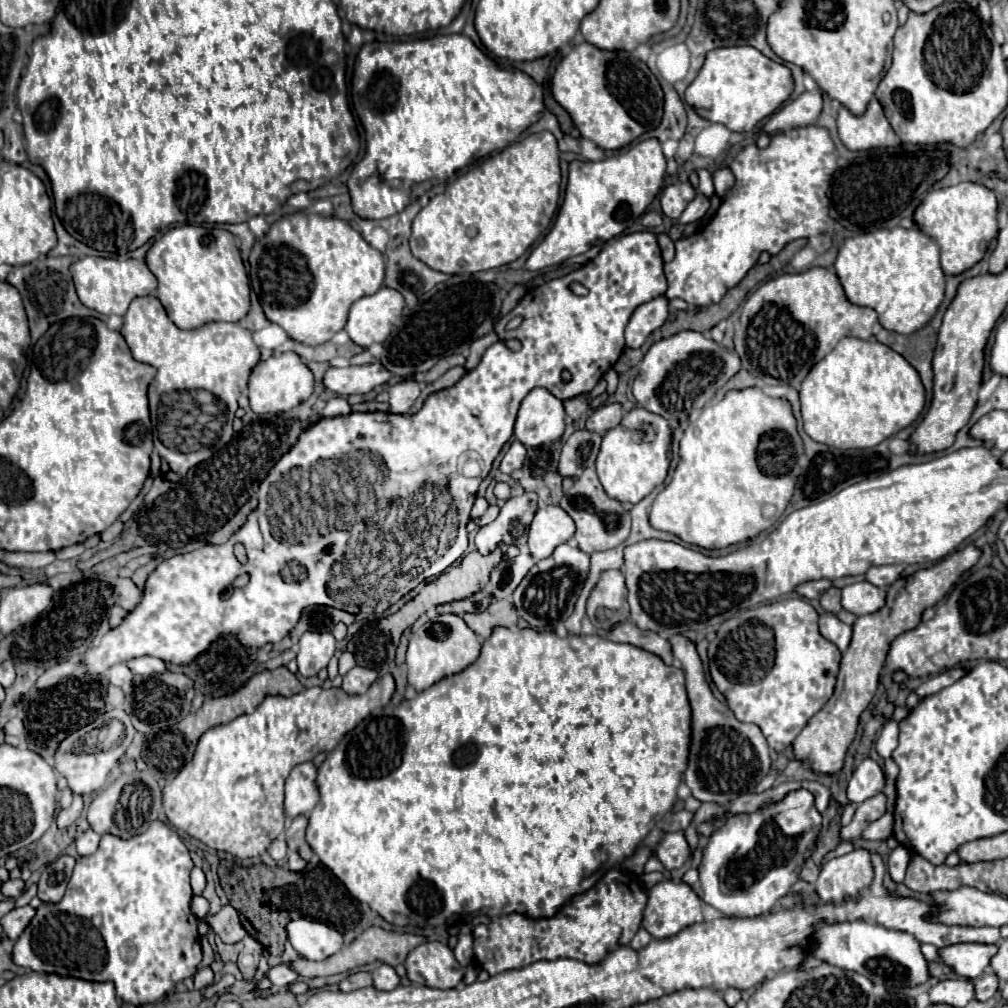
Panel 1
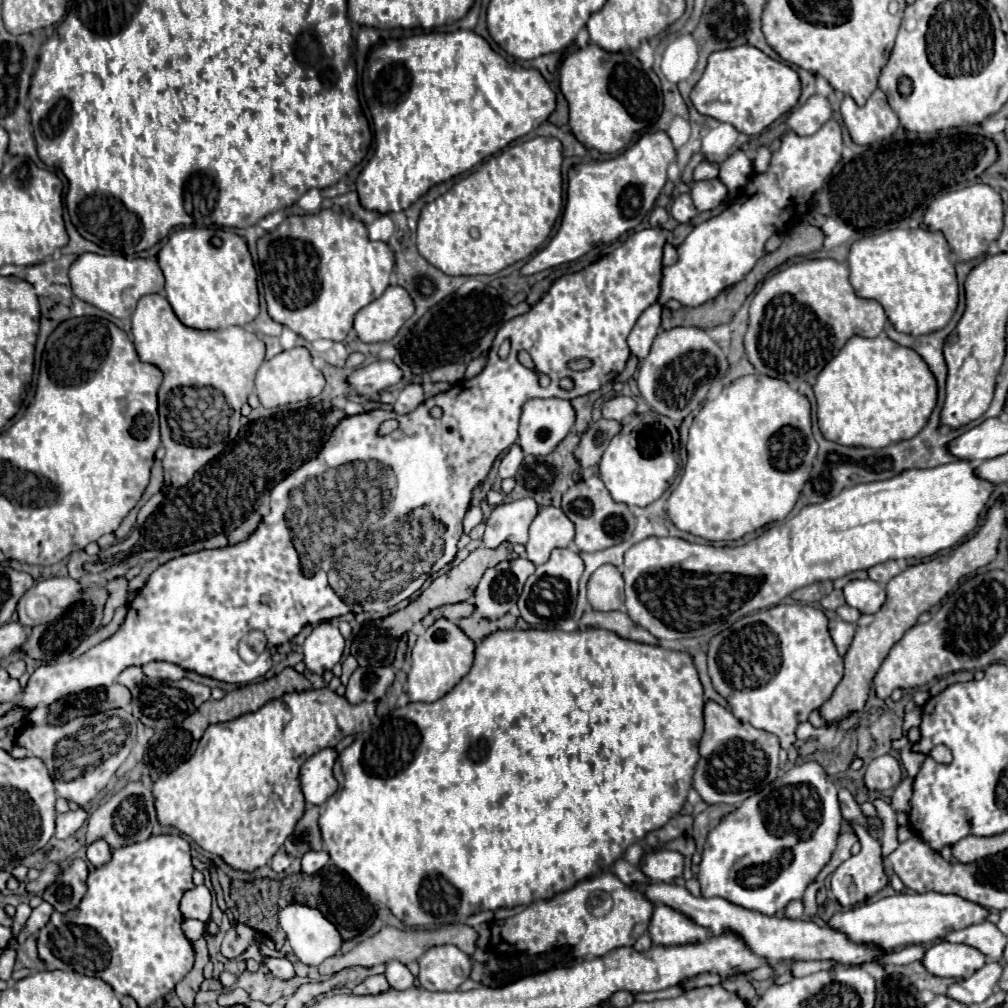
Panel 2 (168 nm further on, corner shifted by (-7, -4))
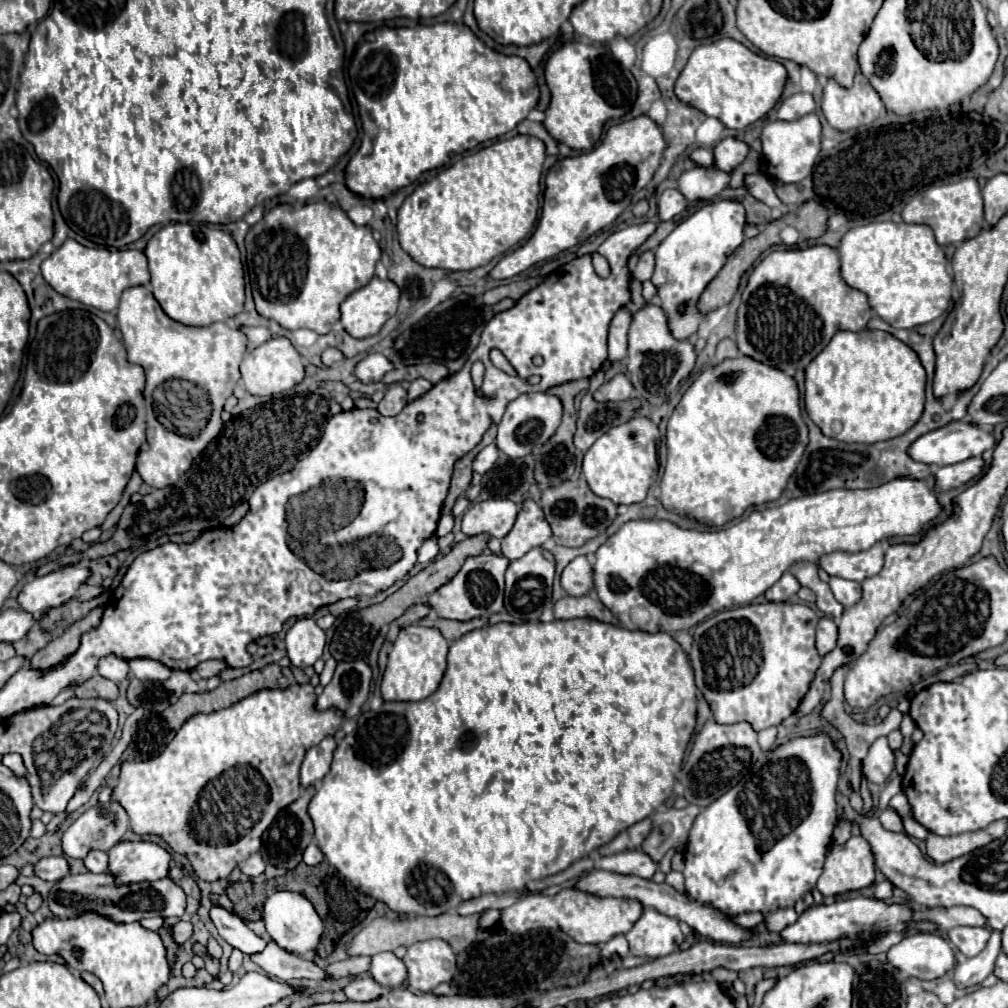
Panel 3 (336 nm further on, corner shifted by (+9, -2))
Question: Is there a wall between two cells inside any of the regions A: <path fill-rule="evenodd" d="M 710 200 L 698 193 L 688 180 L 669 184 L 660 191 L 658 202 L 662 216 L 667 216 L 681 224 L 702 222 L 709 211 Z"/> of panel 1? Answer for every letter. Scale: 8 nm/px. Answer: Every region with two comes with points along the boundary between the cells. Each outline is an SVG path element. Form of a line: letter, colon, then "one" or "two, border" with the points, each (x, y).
A: two, border (697, 192), (695, 198), (684, 208), (677, 221)

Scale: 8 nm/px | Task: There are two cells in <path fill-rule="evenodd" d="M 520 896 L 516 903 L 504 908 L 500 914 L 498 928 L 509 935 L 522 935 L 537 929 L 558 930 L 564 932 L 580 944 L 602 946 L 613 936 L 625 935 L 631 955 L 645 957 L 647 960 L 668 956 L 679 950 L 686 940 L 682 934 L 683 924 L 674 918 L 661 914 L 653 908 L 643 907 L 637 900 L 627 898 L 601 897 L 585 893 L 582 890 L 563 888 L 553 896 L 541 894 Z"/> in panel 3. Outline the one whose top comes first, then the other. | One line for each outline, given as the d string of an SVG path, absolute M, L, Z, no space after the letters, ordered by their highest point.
M563 888L553 896L541 894L536 896L520 896L516 903L504 908L500 914L498 928L509 935L522 935L537 929L558 930L564 932L580 944L602 946L613 936L625 935L643 912L643 906L637 900L627 898L601 897L585 893L582 890Z
M643 907L640 919L625 934L631 955L649 960L676 952L687 936L680 928L683 924L678 920Z

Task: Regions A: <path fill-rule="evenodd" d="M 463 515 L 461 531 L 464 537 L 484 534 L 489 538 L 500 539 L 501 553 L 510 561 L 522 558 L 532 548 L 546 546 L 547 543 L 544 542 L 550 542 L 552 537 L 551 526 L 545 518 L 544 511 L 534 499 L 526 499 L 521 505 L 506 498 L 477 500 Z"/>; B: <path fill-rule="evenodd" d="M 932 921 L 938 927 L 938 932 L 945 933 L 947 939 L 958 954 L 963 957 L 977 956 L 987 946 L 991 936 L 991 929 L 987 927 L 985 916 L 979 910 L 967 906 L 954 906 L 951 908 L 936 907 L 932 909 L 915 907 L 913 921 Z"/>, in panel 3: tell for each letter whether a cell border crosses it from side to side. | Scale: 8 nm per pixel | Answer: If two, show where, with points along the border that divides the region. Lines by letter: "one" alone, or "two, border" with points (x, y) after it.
A: two, border (520, 505), (513, 525), (501, 540)
B: two, border (986, 927), (958, 925), (951, 927), (945, 933)

